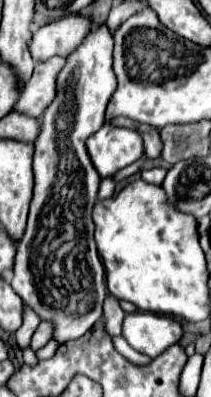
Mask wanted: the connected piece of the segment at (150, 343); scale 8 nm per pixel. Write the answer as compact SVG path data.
M132 313L124 319L122 335L136 351L156 359L160 353L164 353L164 349L180 343L184 331L182 325L170 317Z

